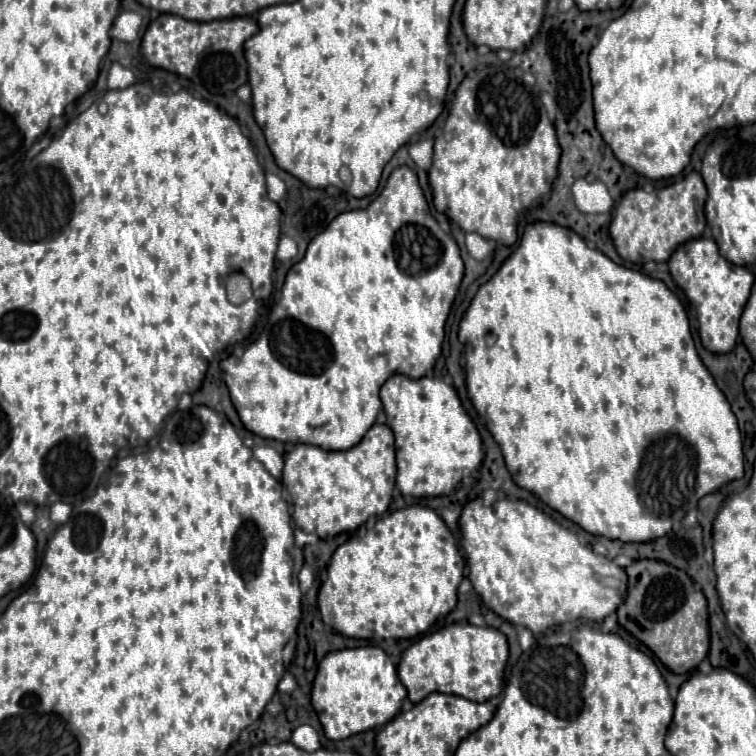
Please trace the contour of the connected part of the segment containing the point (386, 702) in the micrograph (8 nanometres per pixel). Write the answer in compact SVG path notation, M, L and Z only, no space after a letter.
M379 647L343 649L325 655L313 683L313 709L319 715L327 739L347 739L351 735L381 727L401 713L407 689L397 677L389 655Z

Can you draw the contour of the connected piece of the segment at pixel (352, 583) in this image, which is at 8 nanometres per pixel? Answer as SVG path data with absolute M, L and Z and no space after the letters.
M413 505L395 511L367 529L363 539L349 539L333 553L317 597L321 619L341 635L355 639L413 639L457 607L457 587L463 581L463 569L465 559L459 553L455 535L433 509Z

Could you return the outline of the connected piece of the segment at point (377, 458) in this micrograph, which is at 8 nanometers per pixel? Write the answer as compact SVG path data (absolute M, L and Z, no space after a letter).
M373 425L363 437L363 441L347 451L325 451L315 445L295 445L295 449L285 455L283 483L287 485L293 499L295 523L305 533L313 533L319 539L325 539L325 537L335 537L337 533L357 531L361 525L369 521L369 517L383 515L393 499L395 475L397 475L397 465L395 465L393 431L387 425Z

